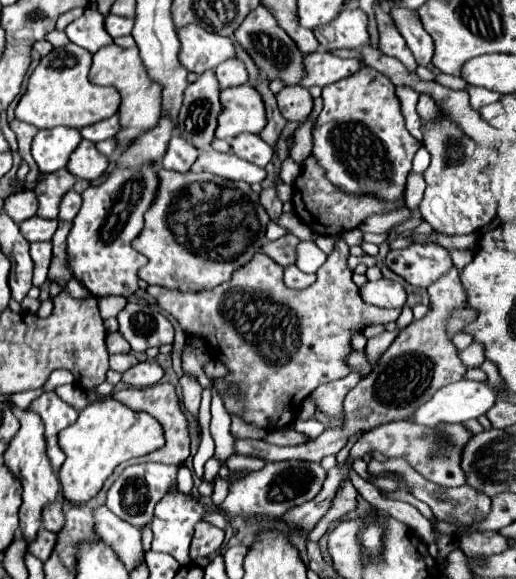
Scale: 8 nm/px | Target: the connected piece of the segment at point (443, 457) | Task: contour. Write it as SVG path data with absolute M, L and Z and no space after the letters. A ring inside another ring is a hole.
M388 422L388 424L382 424L380 428L374 428L362 434L352 446L350 458L362 458L370 450L378 450L388 458L402 456L426 480L432 480L434 484L440 484L440 486L460 486L466 482L464 472L460 468L460 456L468 440L470 440L470 434L462 424L444 424L430 430L410 422Z

